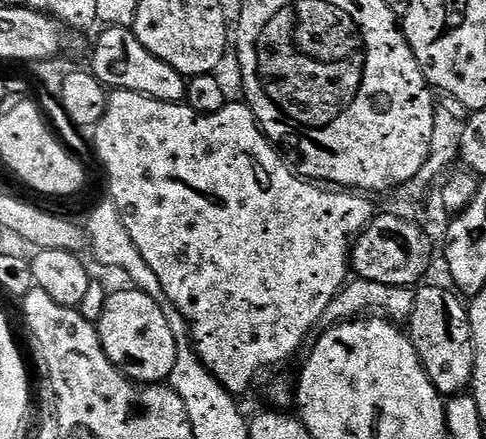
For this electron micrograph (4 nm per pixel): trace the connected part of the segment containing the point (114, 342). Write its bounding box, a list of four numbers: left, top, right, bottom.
[96,289,175,385]

